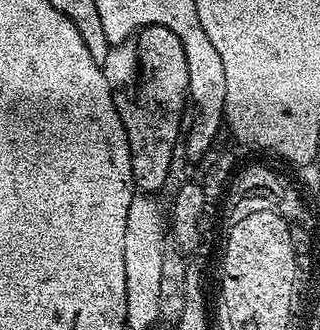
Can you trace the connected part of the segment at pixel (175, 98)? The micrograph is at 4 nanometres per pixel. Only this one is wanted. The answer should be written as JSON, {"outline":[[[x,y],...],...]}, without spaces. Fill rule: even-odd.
{"outline":[[[161,25],[145,27],[138,32],[137,46],[138,82],[115,95],[115,108],[123,123],[130,124],[131,119],[135,119],[135,124],[132,122],[127,128],[127,140],[136,188],[143,193],[159,193],[155,191],[166,185],[171,162],[181,143],[181,124],[189,107],[189,64],[185,62],[185,49],[181,49],[181,41],[173,29]]]}

